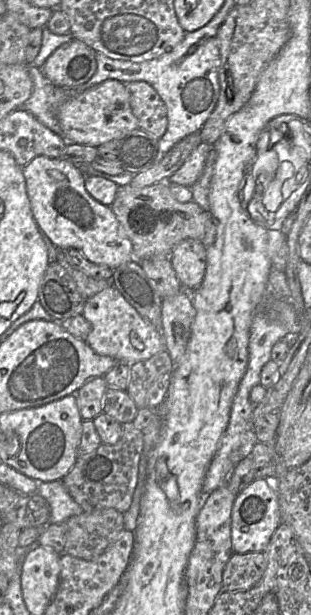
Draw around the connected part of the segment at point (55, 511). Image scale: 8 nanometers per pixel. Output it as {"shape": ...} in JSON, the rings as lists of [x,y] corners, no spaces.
{"shape":[[[62,480],[39,483],[37,493],[50,506],[50,523],[64,523],[68,518],[84,512],[70,496]]]}

